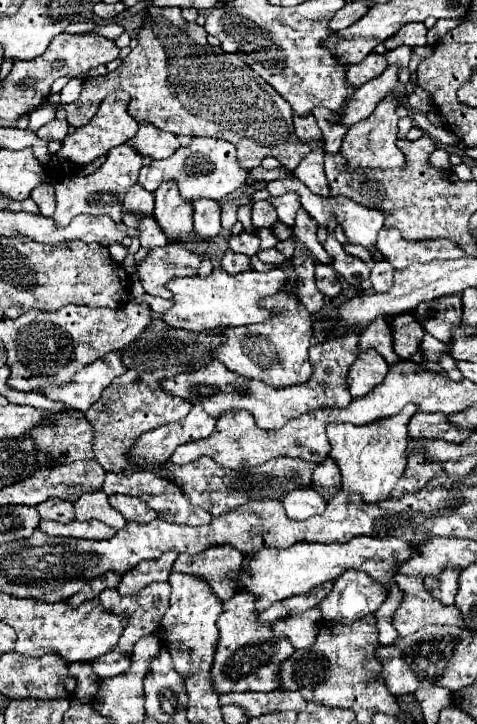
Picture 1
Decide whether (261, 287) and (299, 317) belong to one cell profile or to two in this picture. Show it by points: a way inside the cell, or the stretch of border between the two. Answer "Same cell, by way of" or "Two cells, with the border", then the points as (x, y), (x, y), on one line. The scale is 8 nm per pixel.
Two cells, with the border (213, 332), (217, 328), (243, 327), (244, 325), (256, 324), (271, 319), (276, 312), (263, 308), (260, 301), (266, 297), (291, 290)

